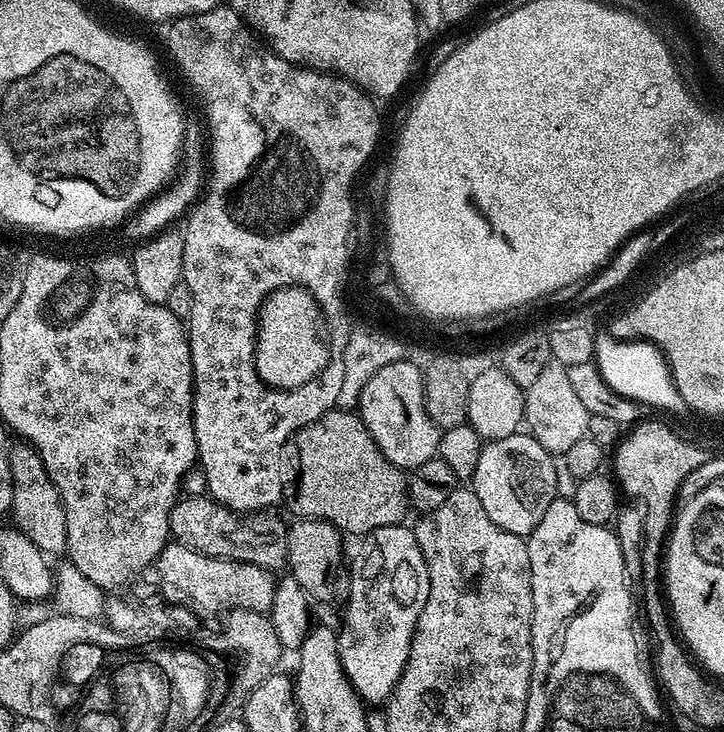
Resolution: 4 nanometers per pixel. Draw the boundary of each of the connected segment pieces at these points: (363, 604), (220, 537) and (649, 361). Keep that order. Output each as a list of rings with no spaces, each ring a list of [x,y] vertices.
[[[403,523],[391,524],[363,537],[360,557],[357,558],[356,565],[350,568],[352,581],[349,598],[342,604],[344,621],[338,627],[336,652],[352,689],[368,706],[383,705],[392,696],[394,686],[408,661],[408,647],[422,614],[422,606],[426,606],[426,598],[430,594],[426,558],[422,558],[415,531],[411,527],[404,527]]]
[[[207,494],[202,496],[185,495],[183,498],[177,499],[175,506],[172,507],[168,530],[173,541],[184,544],[195,552],[201,552],[203,556],[217,556],[223,560],[241,560],[259,568],[277,570],[276,568],[283,569],[288,562],[289,525],[287,523],[283,524],[274,513],[275,511],[272,510],[249,512],[247,514],[231,512],[228,508],[217,504]]]
[[[604,331],[598,332],[596,337],[596,354],[594,362],[599,366],[600,373],[606,382],[616,393],[622,394],[624,397],[636,401],[645,407],[654,406],[666,412],[674,414],[684,414],[687,411],[685,400],[678,393],[676,383],[673,382],[672,372],[668,368],[668,363],[665,362],[664,356],[656,345],[648,341],[623,341],[615,339],[611,333]]]

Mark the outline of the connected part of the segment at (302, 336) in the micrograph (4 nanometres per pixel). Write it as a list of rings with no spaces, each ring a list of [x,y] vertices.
[[[296,285],[270,293],[257,316],[255,366],[260,380],[271,388],[296,389],[319,376],[328,364],[328,346],[322,328],[322,313],[315,296]]]

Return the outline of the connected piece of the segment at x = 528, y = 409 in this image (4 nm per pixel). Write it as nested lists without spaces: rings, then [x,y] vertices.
[[[549,362],[524,393],[526,431],[553,454],[563,454],[570,450],[570,446],[574,446],[574,442],[588,435],[588,418],[586,406],[582,406],[582,401],[572,389],[568,369],[555,362]]]

